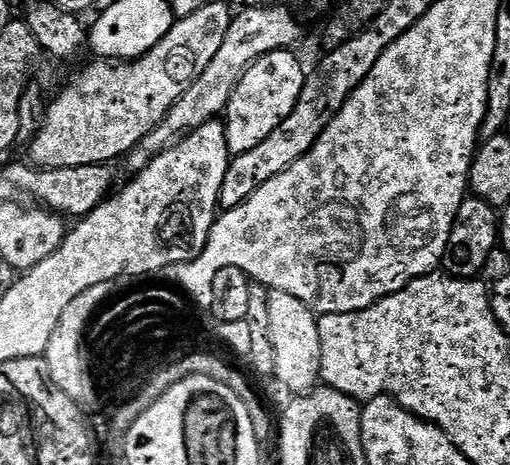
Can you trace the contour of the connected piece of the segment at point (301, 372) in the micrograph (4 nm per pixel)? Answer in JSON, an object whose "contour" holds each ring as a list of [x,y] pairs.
{"contour":[[[271,290],[268,294],[269,309],[270,309],[270,342],[274,342],[274,362],[276,363],[276,370],[274,373],[275,379],[280,379],[280,384],[284,388],[289,388],[292,394],[308,394],[317,387],[320,380],[320,339],[318,338],[318,326],[316,321],[318,319],[317,313],[312,309],[307,308],[298,298],[294,298],[294,294],[286,294],[286,290]]]}

